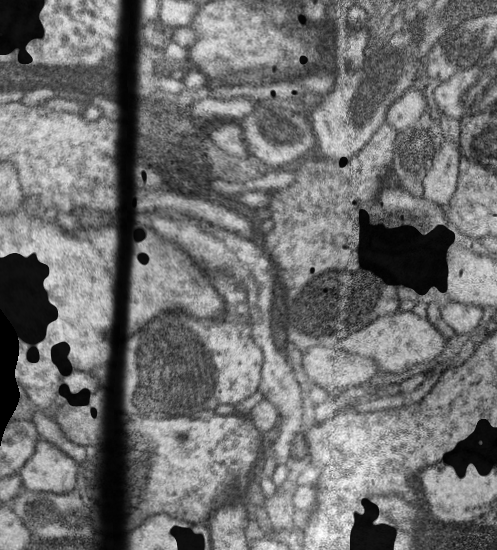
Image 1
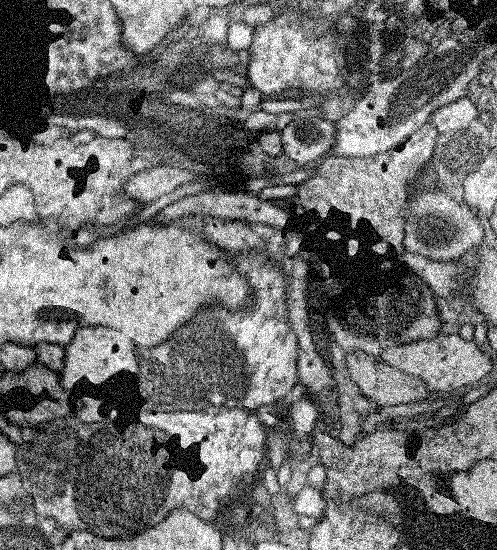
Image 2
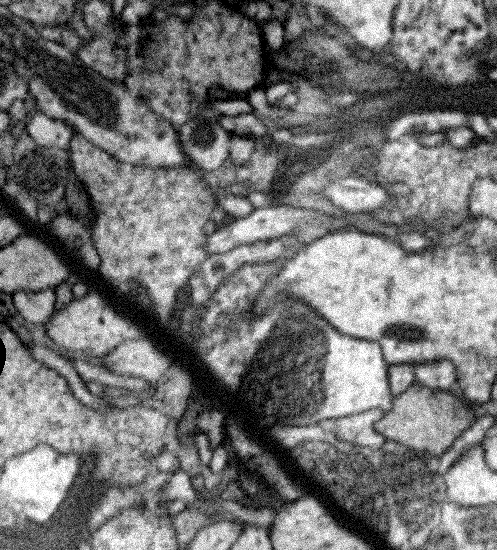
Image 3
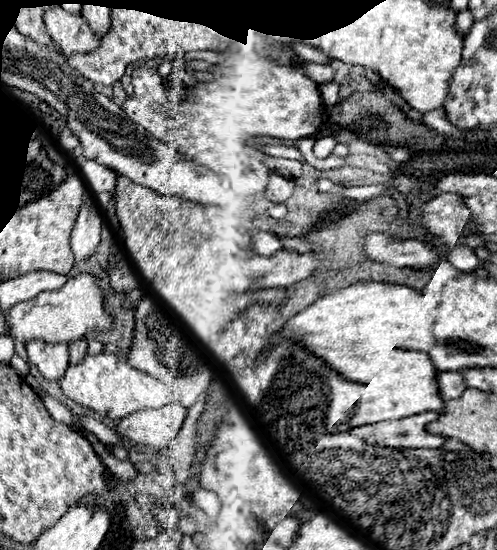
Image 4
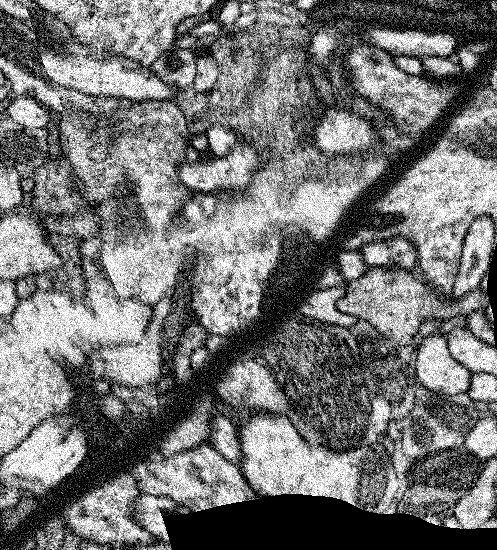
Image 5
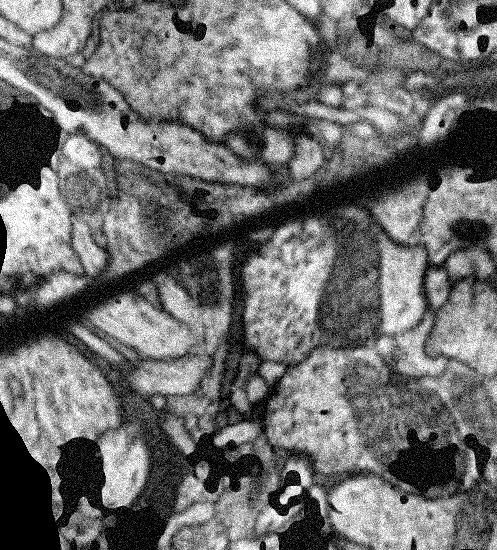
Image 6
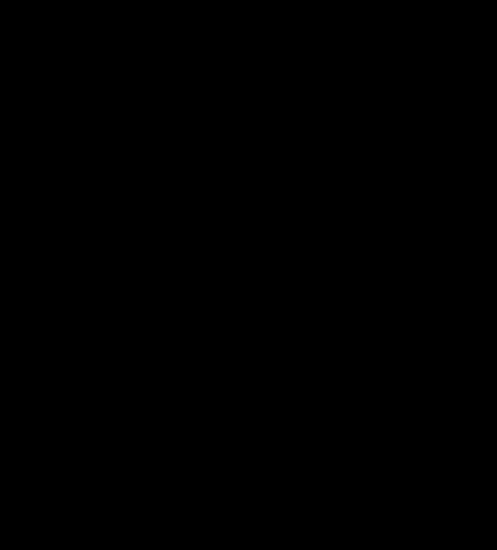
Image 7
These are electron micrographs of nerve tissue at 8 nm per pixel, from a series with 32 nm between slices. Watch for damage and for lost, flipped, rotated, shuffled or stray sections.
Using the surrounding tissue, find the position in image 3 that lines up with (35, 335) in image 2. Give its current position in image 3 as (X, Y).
(421, 354)

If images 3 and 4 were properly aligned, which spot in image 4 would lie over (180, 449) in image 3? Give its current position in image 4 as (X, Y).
(188, 510)

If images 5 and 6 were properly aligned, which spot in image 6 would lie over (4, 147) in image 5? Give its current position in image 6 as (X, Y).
(70, 193)

